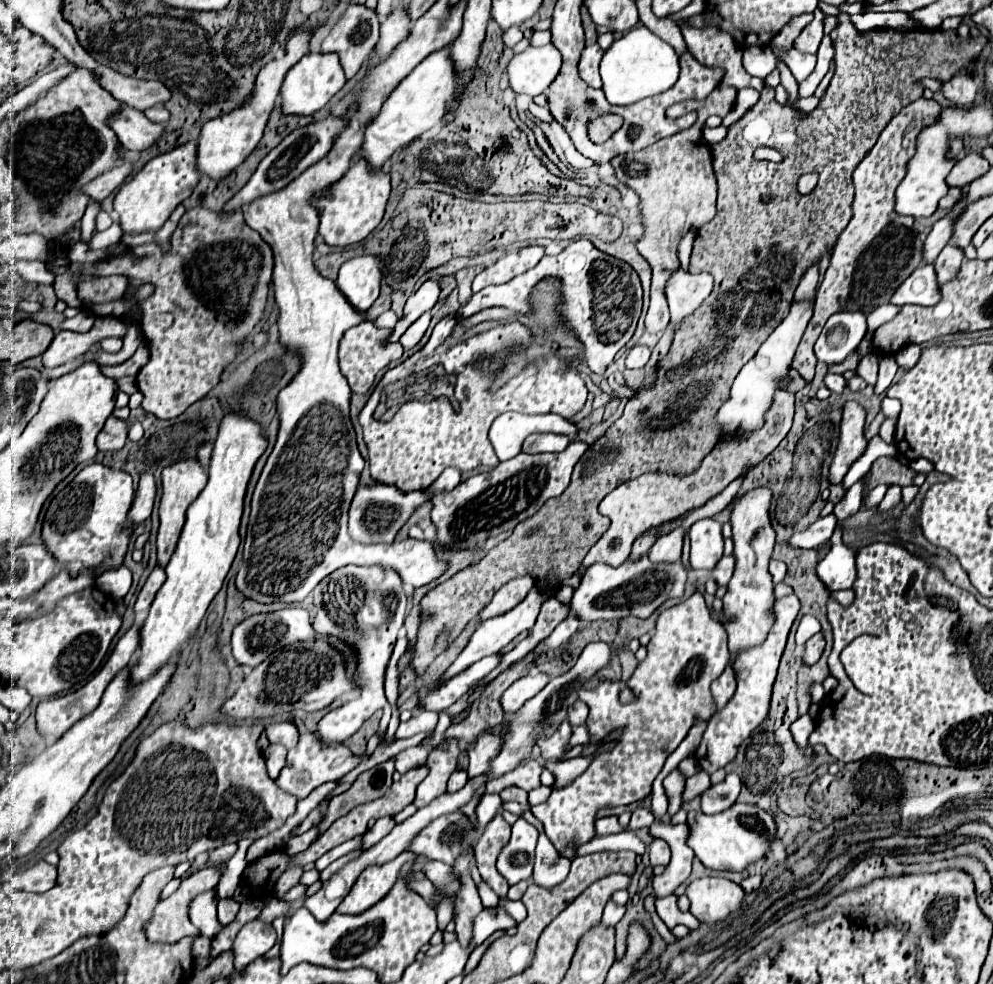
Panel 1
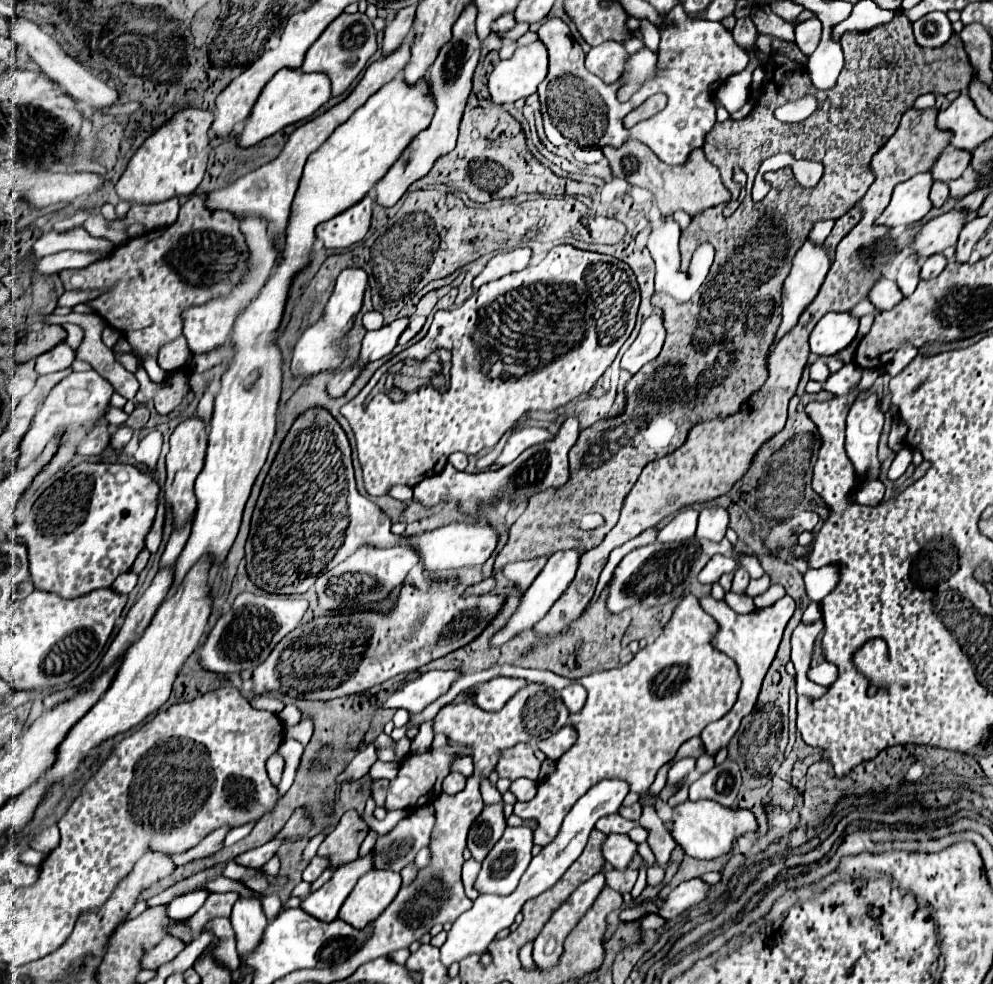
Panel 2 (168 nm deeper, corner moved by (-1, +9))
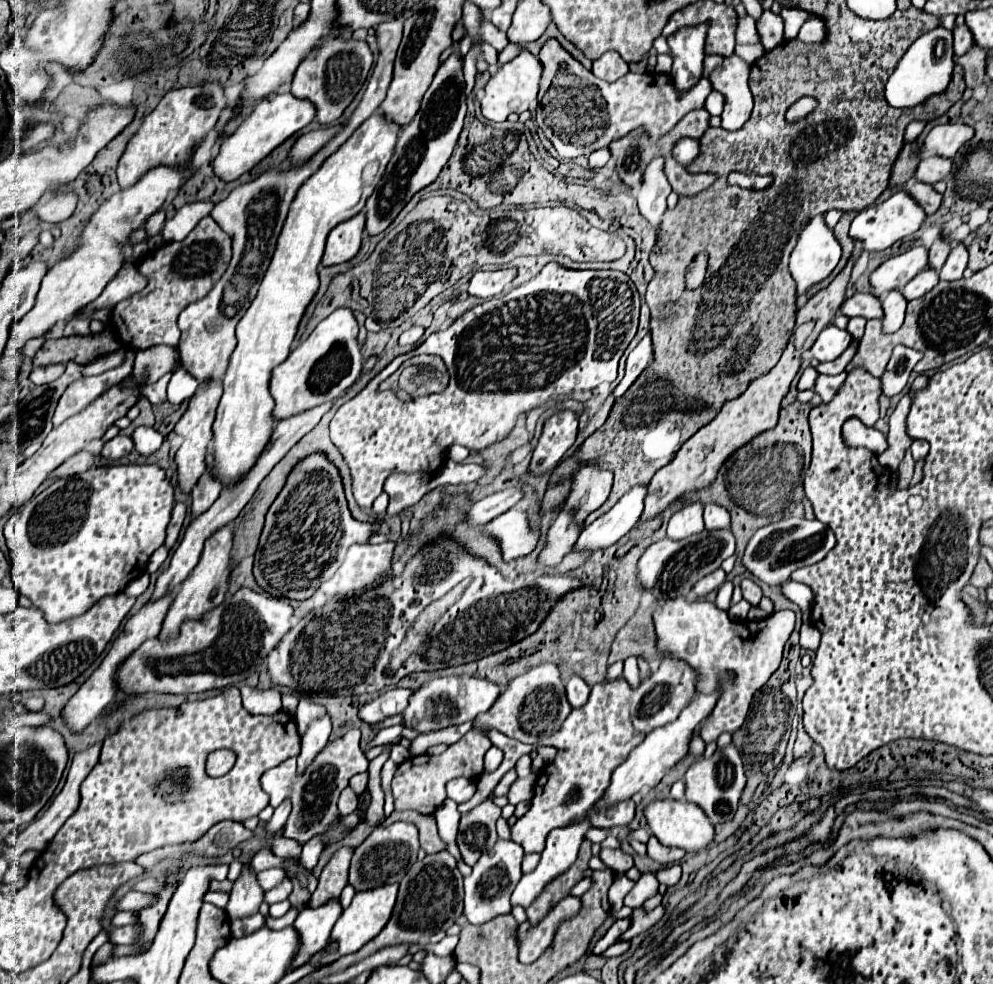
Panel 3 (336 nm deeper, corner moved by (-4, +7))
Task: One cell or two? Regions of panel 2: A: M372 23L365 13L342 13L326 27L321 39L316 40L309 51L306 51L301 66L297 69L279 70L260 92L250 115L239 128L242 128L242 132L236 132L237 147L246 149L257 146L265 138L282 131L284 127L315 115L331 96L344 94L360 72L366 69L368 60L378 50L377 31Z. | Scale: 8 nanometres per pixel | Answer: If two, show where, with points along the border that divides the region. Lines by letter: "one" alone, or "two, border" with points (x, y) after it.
A: two, border (298, 68), (302, 72), (322, 72), (329, 80), (331, 95)

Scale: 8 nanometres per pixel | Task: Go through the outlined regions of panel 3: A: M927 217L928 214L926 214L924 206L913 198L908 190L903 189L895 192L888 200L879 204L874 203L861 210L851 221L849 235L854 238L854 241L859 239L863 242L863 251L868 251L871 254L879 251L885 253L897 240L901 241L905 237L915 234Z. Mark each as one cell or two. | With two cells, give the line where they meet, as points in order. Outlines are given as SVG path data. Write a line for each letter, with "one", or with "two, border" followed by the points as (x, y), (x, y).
A: one

